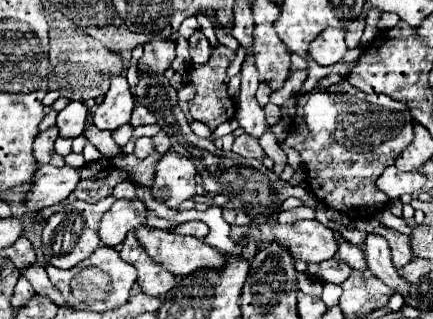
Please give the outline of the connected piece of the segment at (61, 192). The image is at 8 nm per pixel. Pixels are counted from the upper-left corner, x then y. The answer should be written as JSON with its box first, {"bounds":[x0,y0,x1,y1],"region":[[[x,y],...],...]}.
{"bounds":[28,164,80,210],"region":[[[42,164],[32,178],[32,190],[28,192],[28,208],[40,210],[62,202],[80,182],[80,168]]]}

